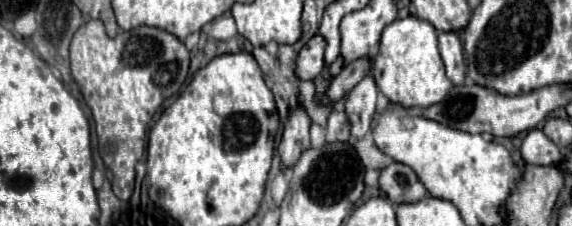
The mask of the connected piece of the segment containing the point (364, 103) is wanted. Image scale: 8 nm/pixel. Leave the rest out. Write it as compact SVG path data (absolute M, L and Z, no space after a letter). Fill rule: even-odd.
M365 76L349 92L345 102L345 114L347 114L351 138L361 140L371 130L371 122L375 114L375 98L377 98L377 86L371 76Z

